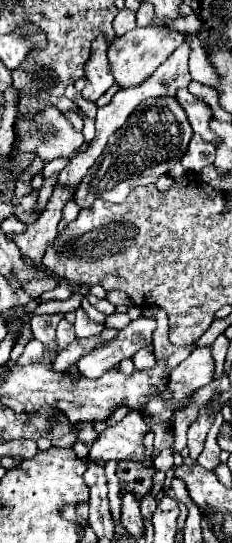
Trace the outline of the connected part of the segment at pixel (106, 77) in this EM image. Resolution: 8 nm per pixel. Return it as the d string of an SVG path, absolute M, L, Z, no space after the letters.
M98 35L98 39L94 39L92 43L90 59L84 65L84 77L88 79L88 83L82 89L82 95L90 101L98 101L114 85L106 51L108 51L108 43L102 35Z

